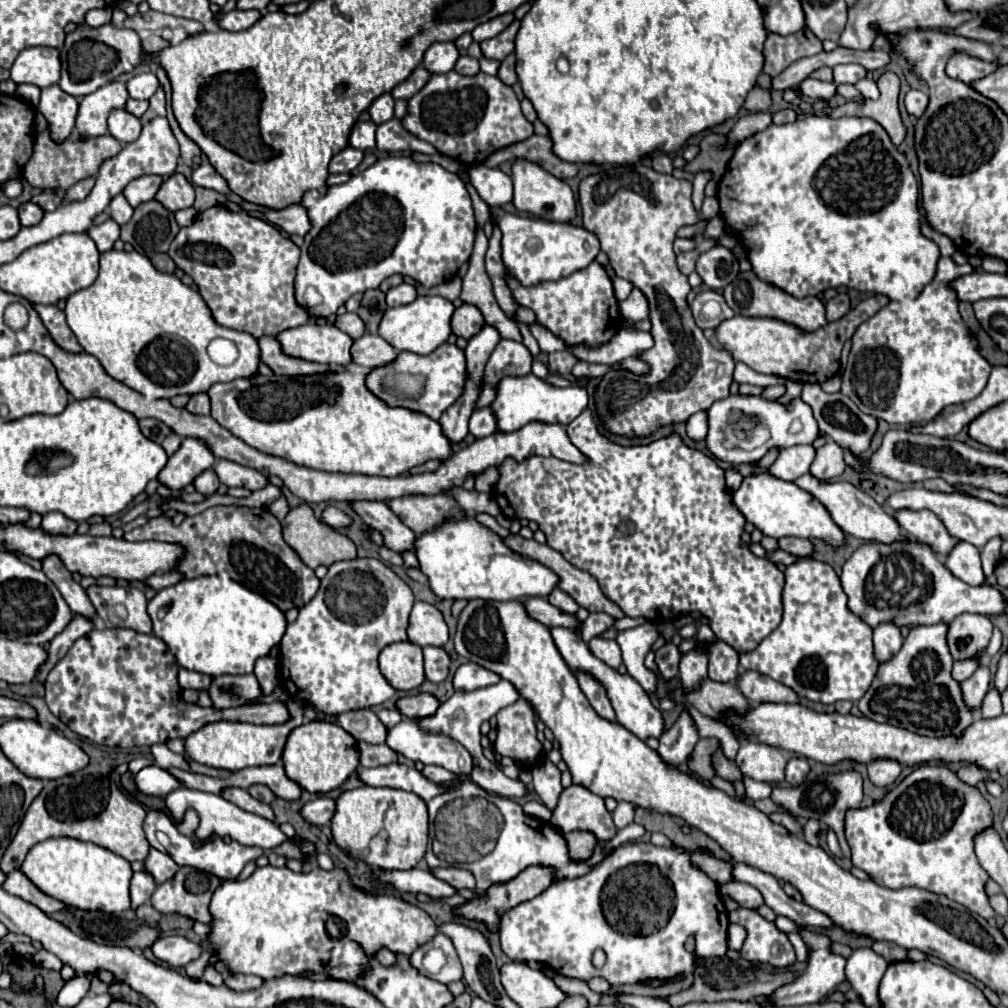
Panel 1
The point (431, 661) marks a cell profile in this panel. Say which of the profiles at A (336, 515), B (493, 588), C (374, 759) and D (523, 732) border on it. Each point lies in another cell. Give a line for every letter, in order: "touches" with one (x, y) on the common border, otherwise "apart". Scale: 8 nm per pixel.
A: apart
B: apart
C: apart
D: apart

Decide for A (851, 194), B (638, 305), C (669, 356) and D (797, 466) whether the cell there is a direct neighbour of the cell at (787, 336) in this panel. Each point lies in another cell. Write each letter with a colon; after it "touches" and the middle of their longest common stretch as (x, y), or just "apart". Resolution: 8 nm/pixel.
A: touches (882, 294)
B: apart
C: touches (727, 351)
D: apart

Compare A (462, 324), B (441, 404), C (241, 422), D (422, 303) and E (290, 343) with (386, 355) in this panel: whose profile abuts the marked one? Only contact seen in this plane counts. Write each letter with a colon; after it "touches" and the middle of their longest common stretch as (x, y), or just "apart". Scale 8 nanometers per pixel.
A: apart
B: touches (386, 364)
C: touches (361, 366)
D: touches (387, 342)
E: touches (351, 353)

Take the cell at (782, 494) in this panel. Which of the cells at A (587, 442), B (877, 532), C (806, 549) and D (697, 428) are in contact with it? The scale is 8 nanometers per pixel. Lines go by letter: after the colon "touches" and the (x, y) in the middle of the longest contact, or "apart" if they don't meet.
A: touches (737, 507)
B: touches (823, 506)
C: touches (796, 536)
D: apart

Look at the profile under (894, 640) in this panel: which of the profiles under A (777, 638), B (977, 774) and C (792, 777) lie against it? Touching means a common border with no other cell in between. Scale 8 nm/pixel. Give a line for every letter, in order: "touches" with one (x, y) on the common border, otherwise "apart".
A: touches (873, 647)
B: apart
C: apart

